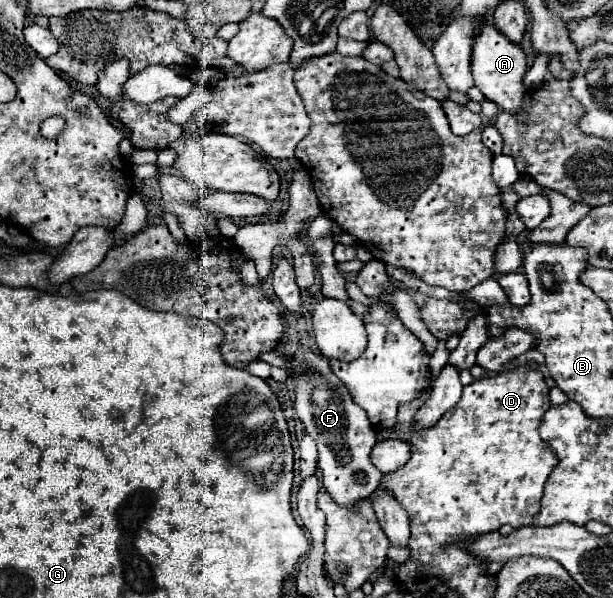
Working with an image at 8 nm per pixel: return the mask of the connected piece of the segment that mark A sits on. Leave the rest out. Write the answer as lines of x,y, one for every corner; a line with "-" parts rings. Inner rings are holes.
484,24
480,34
476,36
476,44
474,44
474,52
472,52
474,82
480,88
480,92
484,94
484,98
490,102
496,102
502,110
516,114
522,108
522,100
524,100
524,92
526,92
526,86
524,86
526,72
528,72
528,60
526,60
526,54
522,52
522,48
518,44
512,44
494,26

